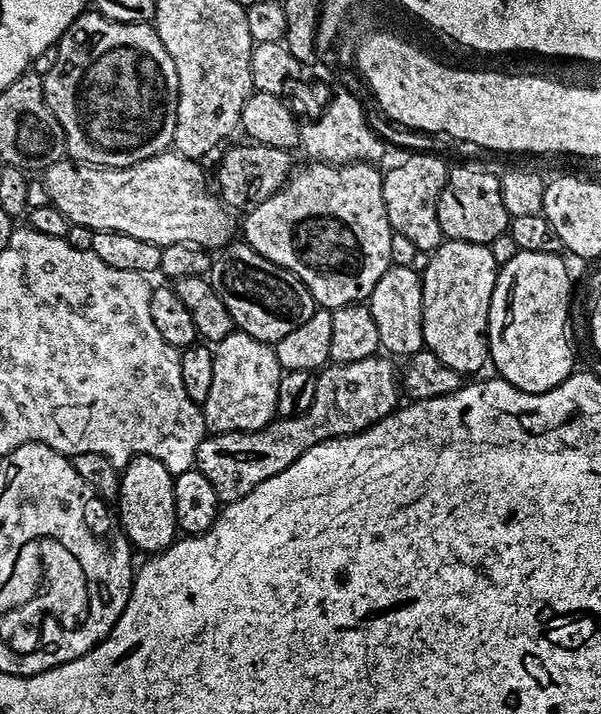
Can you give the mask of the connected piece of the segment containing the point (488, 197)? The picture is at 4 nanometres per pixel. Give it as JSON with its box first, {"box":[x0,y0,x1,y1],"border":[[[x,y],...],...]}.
{"box":[438,168,510,244],"border":[[[455,168],[448,173],[448,181],[438,198],[438,226],[450,240],[487,244],[505,235],[510,217],[502,202],[500,176],[484,168]]]}

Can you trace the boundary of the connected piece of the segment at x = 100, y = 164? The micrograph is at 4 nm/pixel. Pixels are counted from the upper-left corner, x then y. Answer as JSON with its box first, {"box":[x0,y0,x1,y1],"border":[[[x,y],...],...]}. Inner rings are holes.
{"box":[44,10,178,168],"border":[[[86,10],[73,22],[56,45],[58,62],[44,78],[44,97],[64,131],[67,155],[81,164],[95,164],[97,168],[125,168],[131,164],[142,162],[146,158],[156,156],[160,152],[169,151],[173,147],[174,126],[176,125],[176,107],[178,106],[178,70],[174,70],[174,58],[166,54],[166,46],[162,46],[162,38],[158,38],[152,24],[123,24],[101,16],[95,10]]]}

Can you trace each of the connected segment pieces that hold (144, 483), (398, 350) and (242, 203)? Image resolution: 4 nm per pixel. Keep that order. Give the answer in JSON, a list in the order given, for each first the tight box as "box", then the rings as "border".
[{"box":[120,456,178,554],"border":[[[135,456],[128,464],[123,465],[120,474],[120,524],[123,535],[128,537],[128,543],[133,549],[144,551],[144,554],[155,554],[169,548],[177,539],[178,529],[176,526],[176,515],[174,514],[174,486],[172,485],[174,477],[158,458],[149,456]]]},{"box":[366,266,425,358],"border":[[[389,266],[386,274],[378,278],[378,286],[366,301],[374,323],[378,326],[380,347],[389,357],[407,358],[415,352],[425,351],[422,334],[422,286],[424,281],[415,267]]]},{"box":[214,142,294,210],"border":[[[251,142],[243,143],[237,148],[225,147],[223,149],[224,157],[216,168],[216,180],[214,176],[215,191],[221,201],[232,210],[237,210],[236,208],[248,210],[262,203],[263,200],[270,198],[277,190],[283,188],[294,172],[293,153],[289,149]]]}]

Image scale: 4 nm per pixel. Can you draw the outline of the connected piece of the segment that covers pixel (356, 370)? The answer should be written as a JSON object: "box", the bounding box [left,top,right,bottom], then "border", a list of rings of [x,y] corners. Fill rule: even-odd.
{"box":[196,354,402,502],"border":[[[377,354],[358,362],[329,363],[319,369],[310,410],[301,416],[274,418],[257,432],[217,432],[205,435],[198,446],[196,463],[199,472],[214,485],[214,494],[222,502],[241,500],[254,486],[282,474],[290,462],[298,462],[310,446],[318,446],[339,436],[365,432],[382,418],[392,415],[402,400],[398,368],[387,355]]]}

